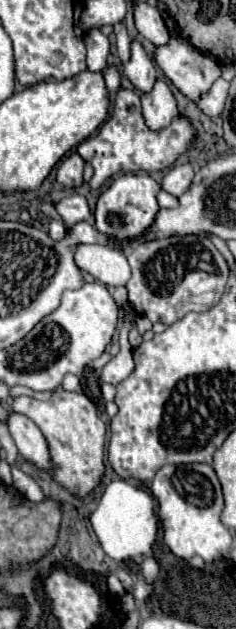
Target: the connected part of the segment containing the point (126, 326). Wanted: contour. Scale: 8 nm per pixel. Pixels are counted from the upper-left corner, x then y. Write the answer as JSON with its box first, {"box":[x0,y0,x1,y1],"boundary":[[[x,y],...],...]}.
{"box":[99,313,135,385],"boundary":[[[125,313],[125,315],[123,315],[123,327],[121,327],[121,331],[119,331],[119,333],[121,333],[121,337],[119,337],[121,351],[119,351],[115,357],[111,357],[111,361],[103,367],[101,377],[99,377],[103,383],[117,385],[117,383],[121,383],[127,375],[131,375],[131,371],[133,371],[131,345],[129,345],[129,341],[127,341],[127,335],[129,335],[129,329],[131,329],[133,321],[135,321],[135,315],[131,315],[131,313]]]}

